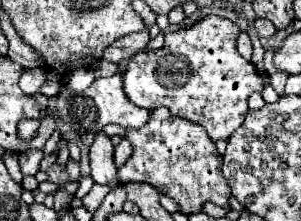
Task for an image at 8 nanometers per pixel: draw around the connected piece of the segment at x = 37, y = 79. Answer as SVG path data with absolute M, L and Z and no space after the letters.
M33 68L33 70L23 70L21 78L19 78L19 86L27 92L27 94L37 94L39 88L45 84L45 70L41 68Z

